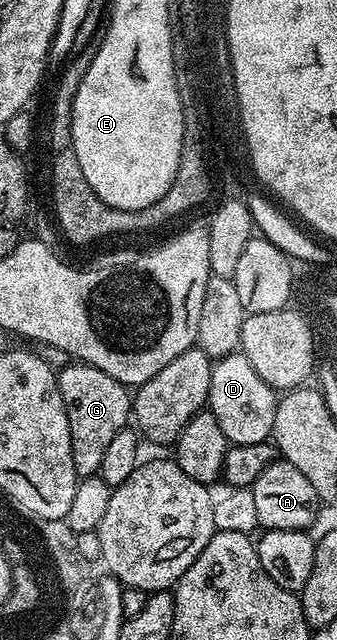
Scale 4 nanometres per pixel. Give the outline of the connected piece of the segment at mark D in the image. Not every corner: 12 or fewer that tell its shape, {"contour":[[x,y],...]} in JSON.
{"contour":[[243,352],[213,364],[206,409],[229,443],[268,441],[277,390]]}

